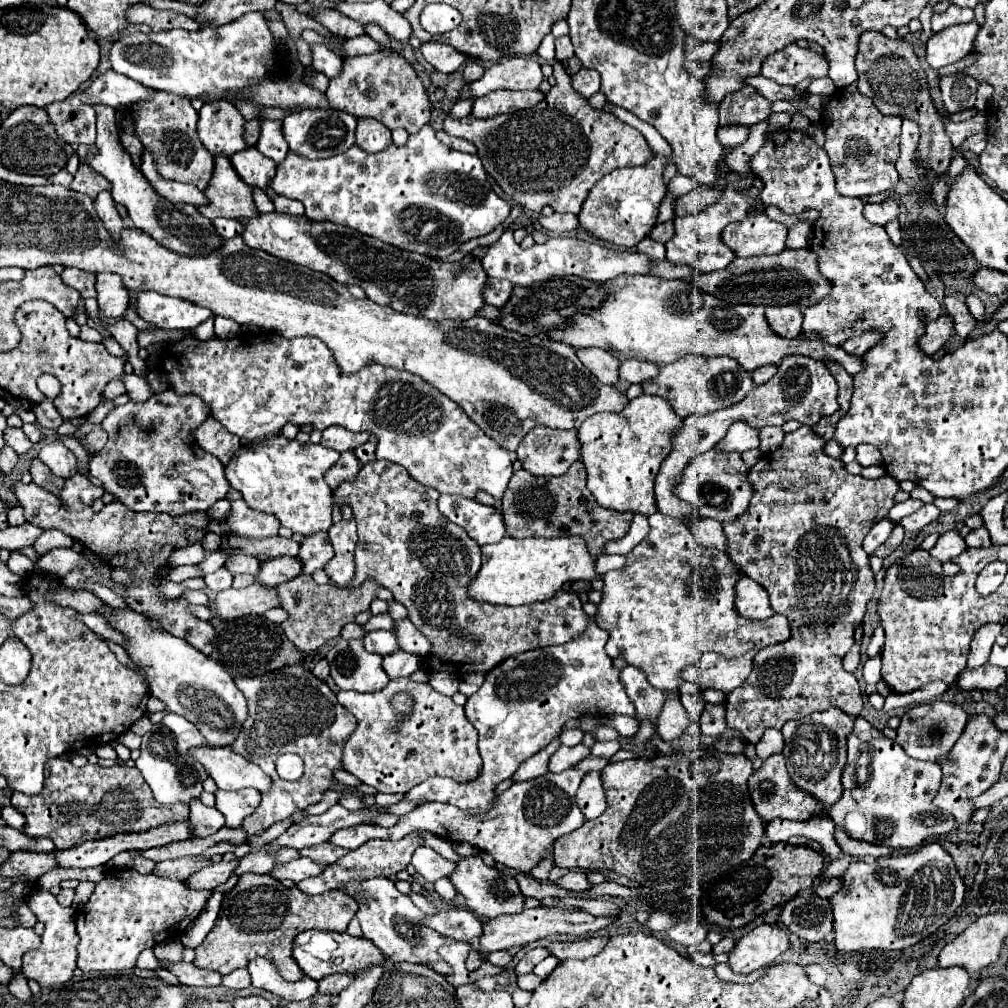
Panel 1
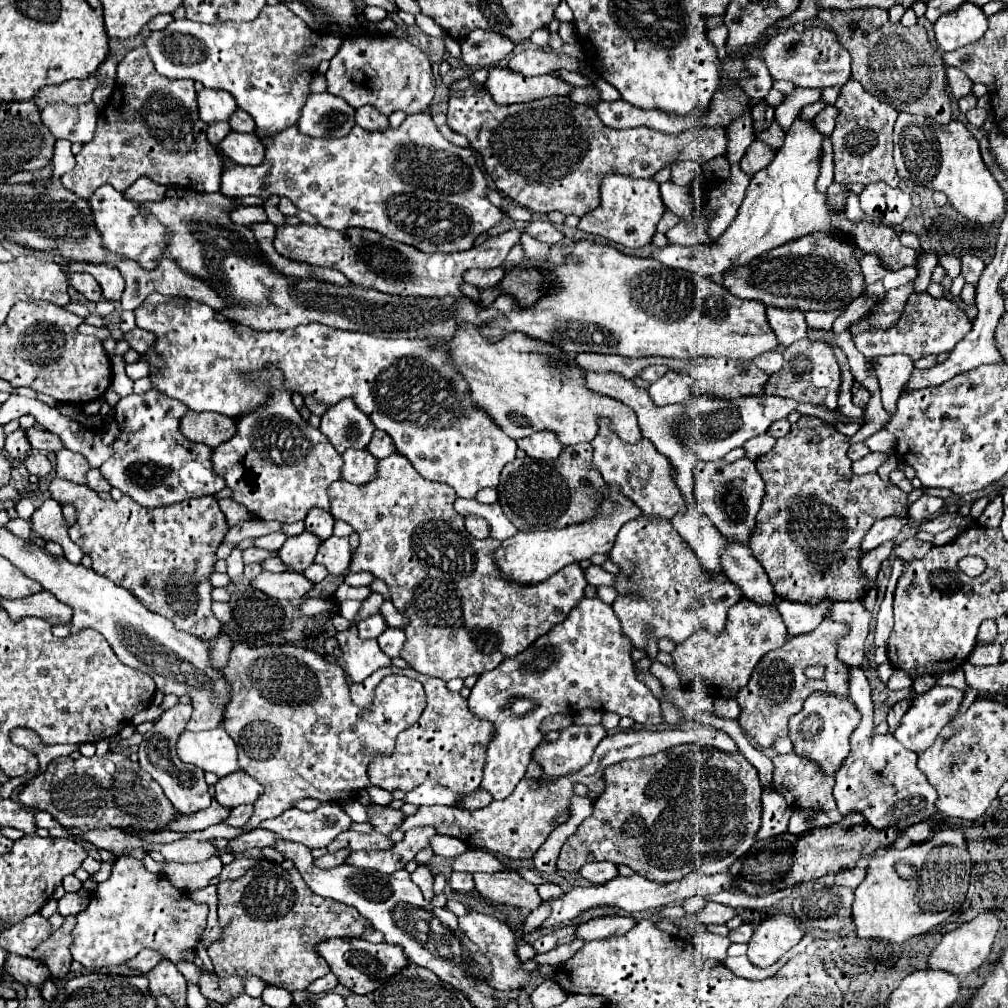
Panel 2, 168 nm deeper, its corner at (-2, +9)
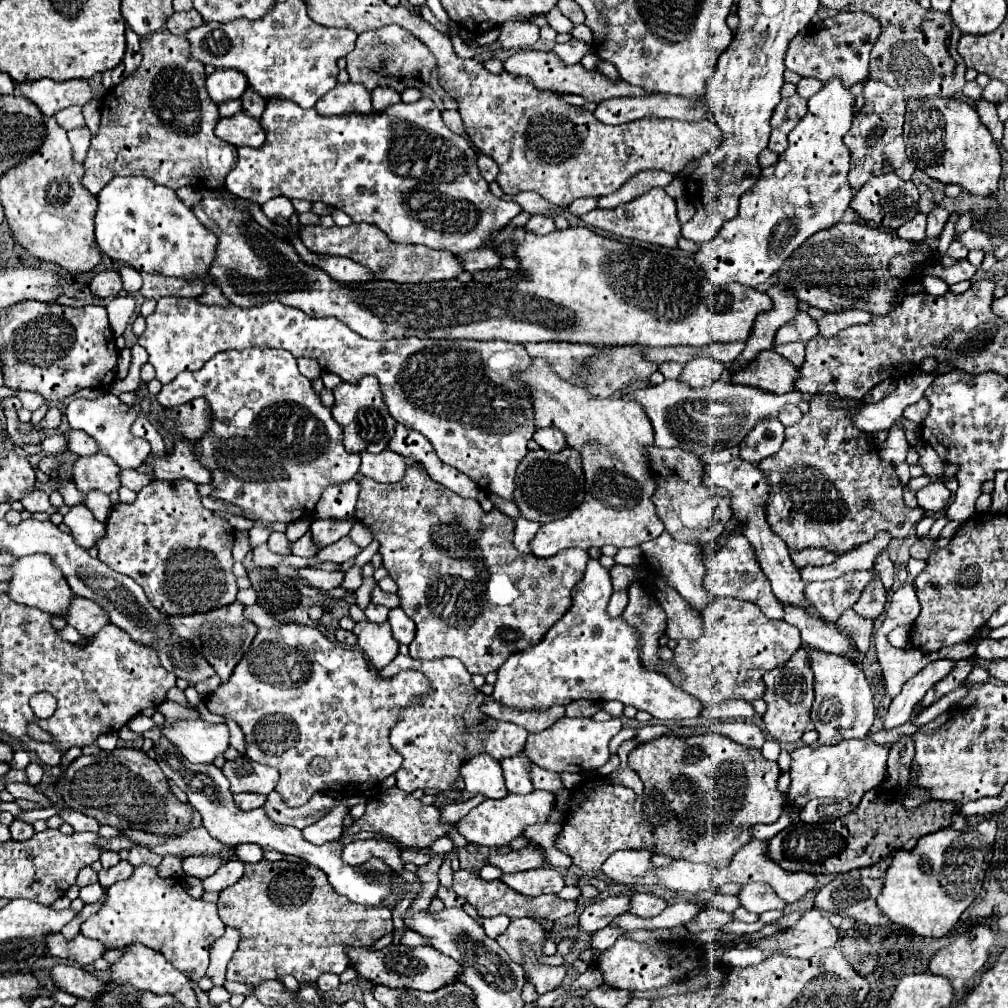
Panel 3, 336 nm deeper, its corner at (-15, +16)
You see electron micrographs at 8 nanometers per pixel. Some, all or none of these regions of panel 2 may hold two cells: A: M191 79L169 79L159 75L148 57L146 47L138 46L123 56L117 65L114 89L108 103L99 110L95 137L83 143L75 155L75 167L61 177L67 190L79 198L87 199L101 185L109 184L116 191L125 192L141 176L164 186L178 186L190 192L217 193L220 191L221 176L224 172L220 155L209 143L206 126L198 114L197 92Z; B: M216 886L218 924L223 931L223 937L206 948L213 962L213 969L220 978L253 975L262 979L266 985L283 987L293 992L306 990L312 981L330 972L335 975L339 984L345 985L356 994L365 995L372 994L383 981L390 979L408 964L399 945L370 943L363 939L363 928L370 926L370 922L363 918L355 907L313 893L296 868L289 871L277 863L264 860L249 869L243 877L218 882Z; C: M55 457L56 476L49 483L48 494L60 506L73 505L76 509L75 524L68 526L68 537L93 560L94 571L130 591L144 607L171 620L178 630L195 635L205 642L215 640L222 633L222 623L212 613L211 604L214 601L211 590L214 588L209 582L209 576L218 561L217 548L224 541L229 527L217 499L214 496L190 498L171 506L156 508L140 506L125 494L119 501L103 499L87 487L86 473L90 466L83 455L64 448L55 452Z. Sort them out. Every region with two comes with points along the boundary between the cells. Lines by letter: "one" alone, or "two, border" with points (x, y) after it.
A: one
B: two, border (361, 938), (350, 936), (329, 937), (314, 946), (315, 951), (328, 964), (330, 971)
C: two, border (56, 476), (79, 484), (85, 484)

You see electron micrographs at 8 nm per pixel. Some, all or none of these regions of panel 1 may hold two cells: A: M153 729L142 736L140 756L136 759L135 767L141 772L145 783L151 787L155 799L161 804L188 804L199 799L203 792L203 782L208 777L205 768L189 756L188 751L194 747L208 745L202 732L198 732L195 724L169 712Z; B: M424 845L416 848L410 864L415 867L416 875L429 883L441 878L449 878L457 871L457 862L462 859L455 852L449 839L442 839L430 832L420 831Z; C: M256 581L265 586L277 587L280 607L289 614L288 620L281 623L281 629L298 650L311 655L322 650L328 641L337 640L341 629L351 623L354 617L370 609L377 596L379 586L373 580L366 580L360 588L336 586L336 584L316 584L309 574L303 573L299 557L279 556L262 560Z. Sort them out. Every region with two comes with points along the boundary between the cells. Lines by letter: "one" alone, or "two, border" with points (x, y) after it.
A: one
B: two, border (424, 845), (431, 847), (455, 863)
C: two, border (302, 573), (288, 580), (275, 586)

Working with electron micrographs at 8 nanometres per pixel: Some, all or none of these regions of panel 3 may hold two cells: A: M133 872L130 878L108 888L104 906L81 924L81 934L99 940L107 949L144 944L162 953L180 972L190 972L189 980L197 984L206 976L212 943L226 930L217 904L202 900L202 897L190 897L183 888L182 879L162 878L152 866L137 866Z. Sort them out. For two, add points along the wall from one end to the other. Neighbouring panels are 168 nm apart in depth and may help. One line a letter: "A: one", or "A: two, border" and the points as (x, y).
A: one

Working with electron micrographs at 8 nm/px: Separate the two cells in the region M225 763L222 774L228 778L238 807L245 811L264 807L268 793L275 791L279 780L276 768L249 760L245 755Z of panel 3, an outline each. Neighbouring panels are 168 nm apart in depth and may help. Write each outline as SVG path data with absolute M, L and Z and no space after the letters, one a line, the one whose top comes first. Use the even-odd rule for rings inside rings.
M245 755L225 763L221 768L222 774L228 778L233 794L252 792L268 795L275 791L279 780L276 768L249 760Z
M244 792L236 794L234 799L241 810L249 811L264 807L267 795Z

